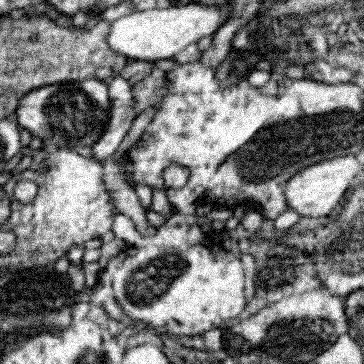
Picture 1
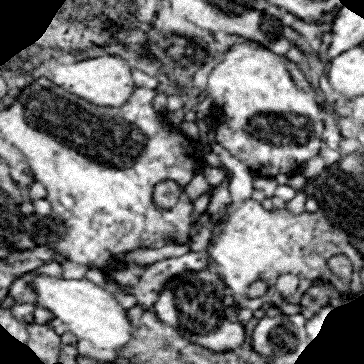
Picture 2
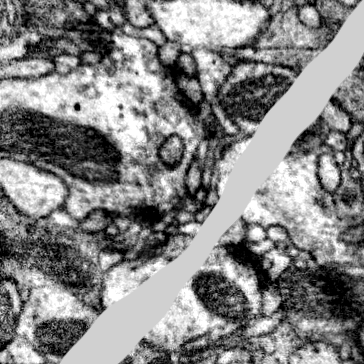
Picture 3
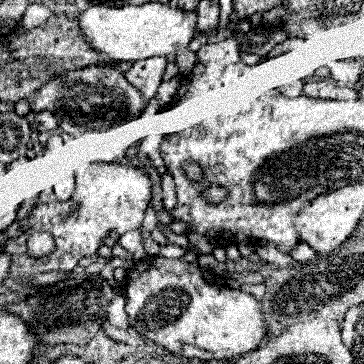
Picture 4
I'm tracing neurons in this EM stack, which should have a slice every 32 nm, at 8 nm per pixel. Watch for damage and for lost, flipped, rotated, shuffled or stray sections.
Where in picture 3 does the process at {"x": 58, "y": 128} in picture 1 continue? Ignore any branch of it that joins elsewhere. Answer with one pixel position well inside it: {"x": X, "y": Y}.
{"x": 259, "y": 97}

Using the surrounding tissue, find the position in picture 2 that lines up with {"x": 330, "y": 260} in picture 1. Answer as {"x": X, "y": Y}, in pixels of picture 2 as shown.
{"x": 142, "y": 22}

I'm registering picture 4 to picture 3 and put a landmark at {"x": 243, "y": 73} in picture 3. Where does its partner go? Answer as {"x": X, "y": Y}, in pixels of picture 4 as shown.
{"x": 110, "y": 80}

